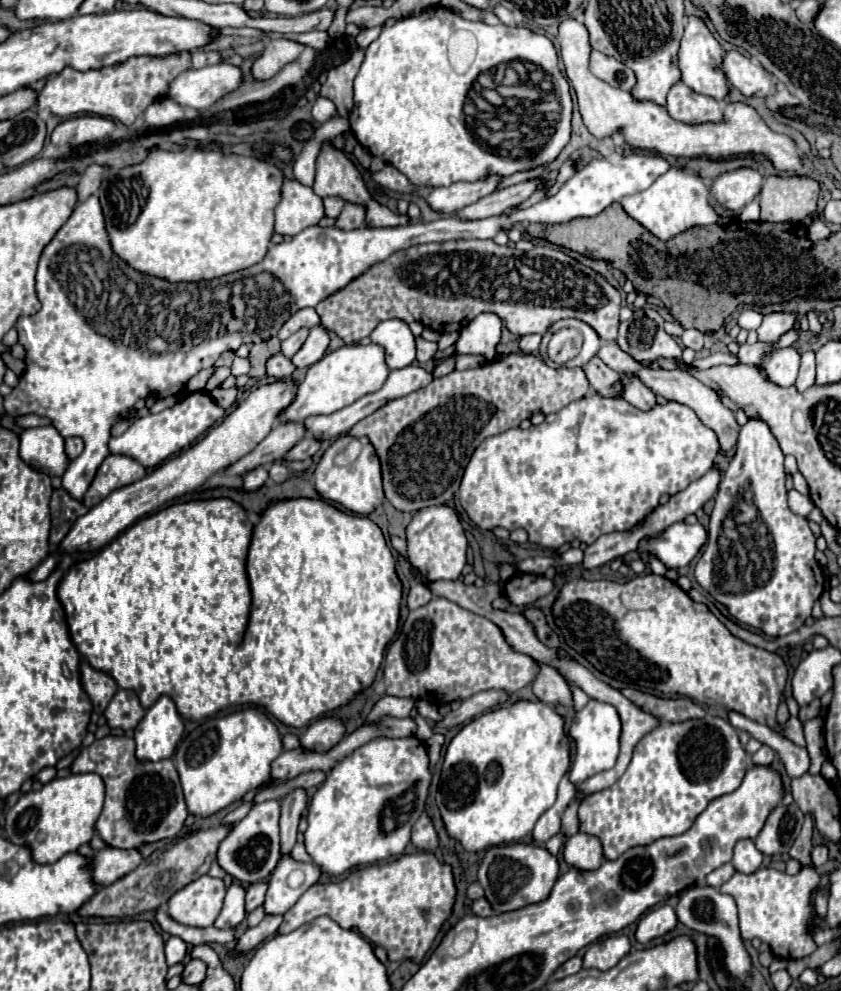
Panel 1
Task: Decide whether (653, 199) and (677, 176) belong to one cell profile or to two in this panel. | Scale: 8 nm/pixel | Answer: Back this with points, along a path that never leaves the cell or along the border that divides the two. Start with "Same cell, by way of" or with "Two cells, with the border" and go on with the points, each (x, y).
Same cell, by way of (662, 186)

